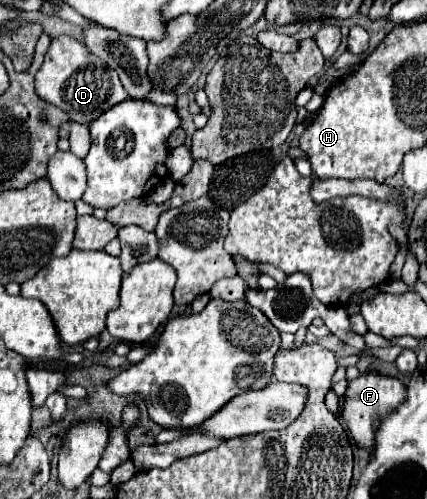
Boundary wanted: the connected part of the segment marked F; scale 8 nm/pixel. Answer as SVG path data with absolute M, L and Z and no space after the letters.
M362 374L356 380L348 382L348 390L344 394L344 404L342 404L342 418L346 420L346 426L354 438L354 442L364 448L372 450L374 448L374 430L378 428L378 418L382 414L388 414L394 410L394 406L402 404L402 398L406 398L406 386L390 376L378 376L378 374Z

